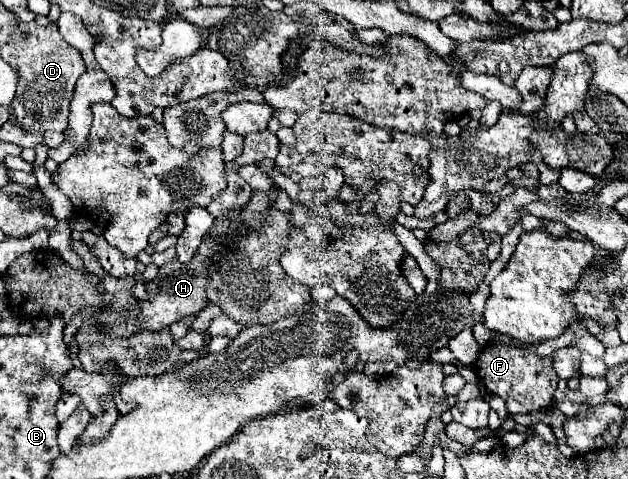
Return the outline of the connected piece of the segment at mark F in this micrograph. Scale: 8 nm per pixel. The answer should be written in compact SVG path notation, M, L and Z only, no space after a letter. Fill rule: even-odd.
M497 342L497 344L481 348L481 354L475 360L473 368L479 376L479 382L491 394L505 400L509 414L517 414L517 412L527 414L527 412L551 406L553 394L559 382L559 376L553 367L553 356L539 358L537 354L525 354L521 348L509 346L505 342Z

